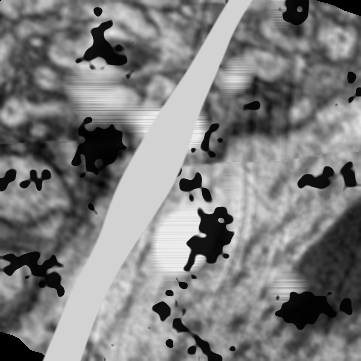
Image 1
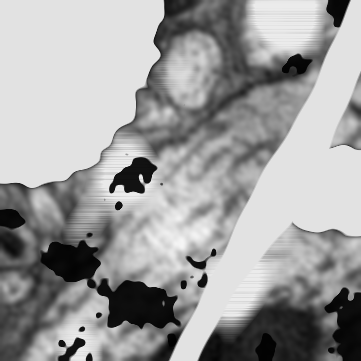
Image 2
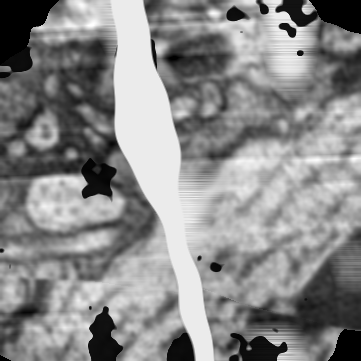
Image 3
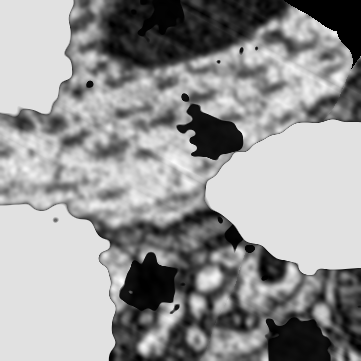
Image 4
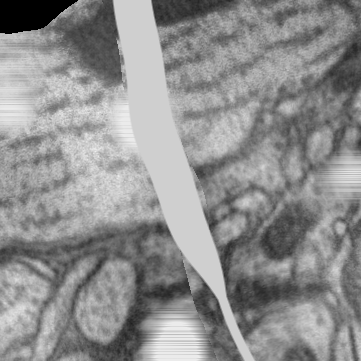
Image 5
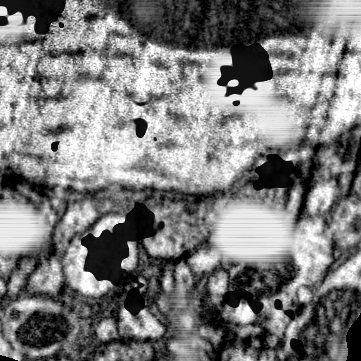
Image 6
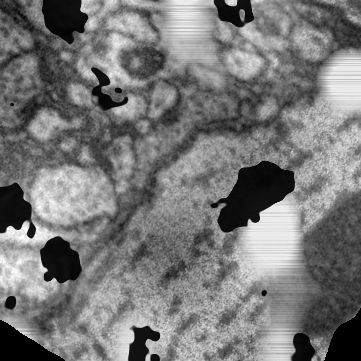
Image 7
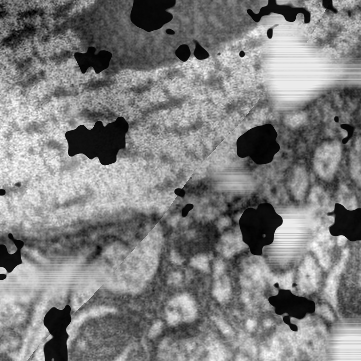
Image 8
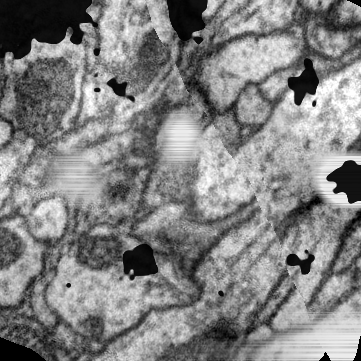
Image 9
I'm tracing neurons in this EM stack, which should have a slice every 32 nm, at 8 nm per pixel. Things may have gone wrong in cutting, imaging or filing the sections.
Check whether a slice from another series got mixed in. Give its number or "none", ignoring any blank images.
9

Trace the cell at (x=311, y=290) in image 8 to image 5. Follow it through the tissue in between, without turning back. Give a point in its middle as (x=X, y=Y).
(x=307, y=265)

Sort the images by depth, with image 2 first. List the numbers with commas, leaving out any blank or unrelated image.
2, 4, 1, 7, 8, 5, 3, 6

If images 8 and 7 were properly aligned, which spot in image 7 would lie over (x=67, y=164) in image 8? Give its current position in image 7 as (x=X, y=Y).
(x=160, y=285)

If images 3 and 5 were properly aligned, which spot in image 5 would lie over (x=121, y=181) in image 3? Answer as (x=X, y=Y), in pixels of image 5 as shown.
(x=148, y=268)

